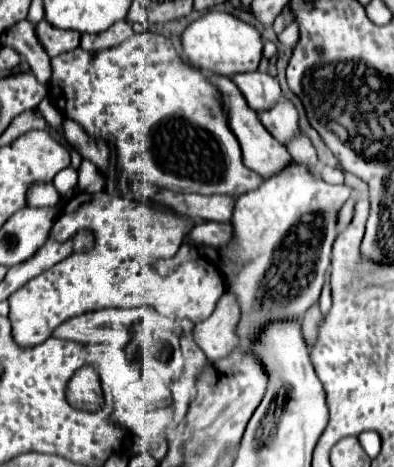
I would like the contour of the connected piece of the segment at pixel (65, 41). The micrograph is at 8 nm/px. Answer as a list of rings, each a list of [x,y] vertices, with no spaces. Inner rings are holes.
[[[41,20],[37,24],[35,32],[37,32],[37,40],[41,42],[41,46],[45,48],[49,58],[75,50],[79,46],[79,38],[81,38],[81,36],[77,36],[77,32],[53,32],[53,28],[49,28],[49,24],[45,24],[45,20]]]

